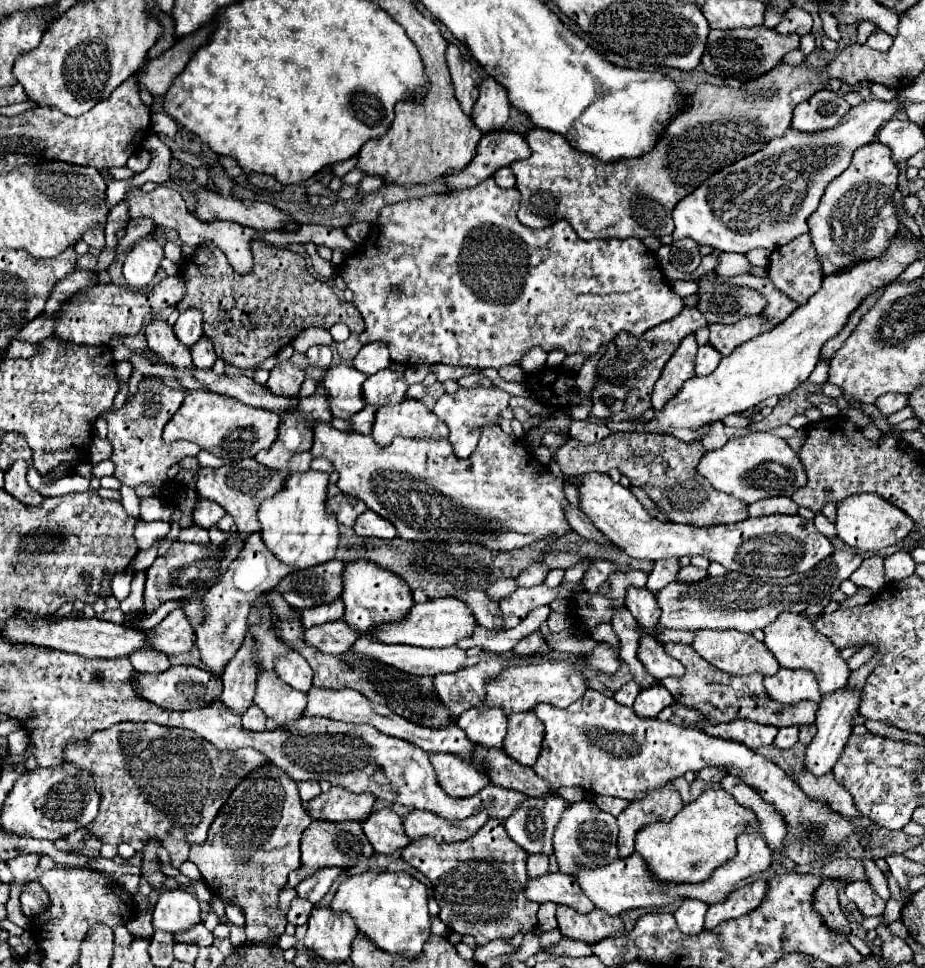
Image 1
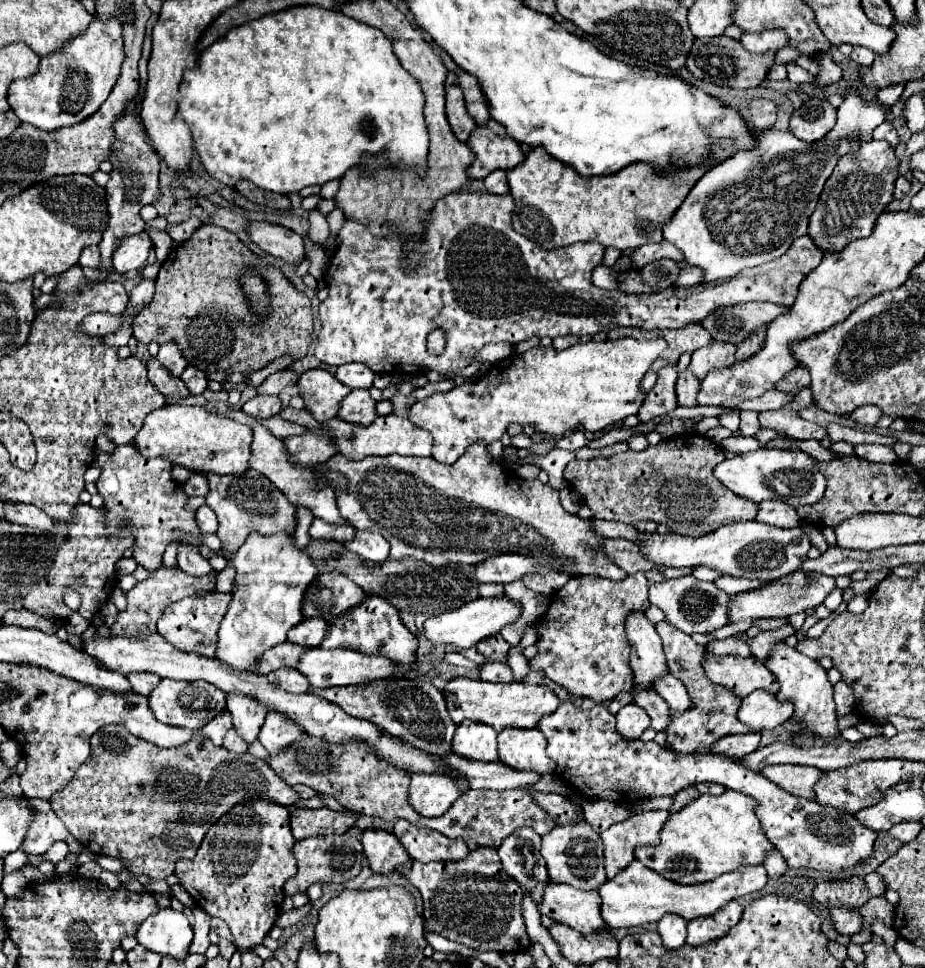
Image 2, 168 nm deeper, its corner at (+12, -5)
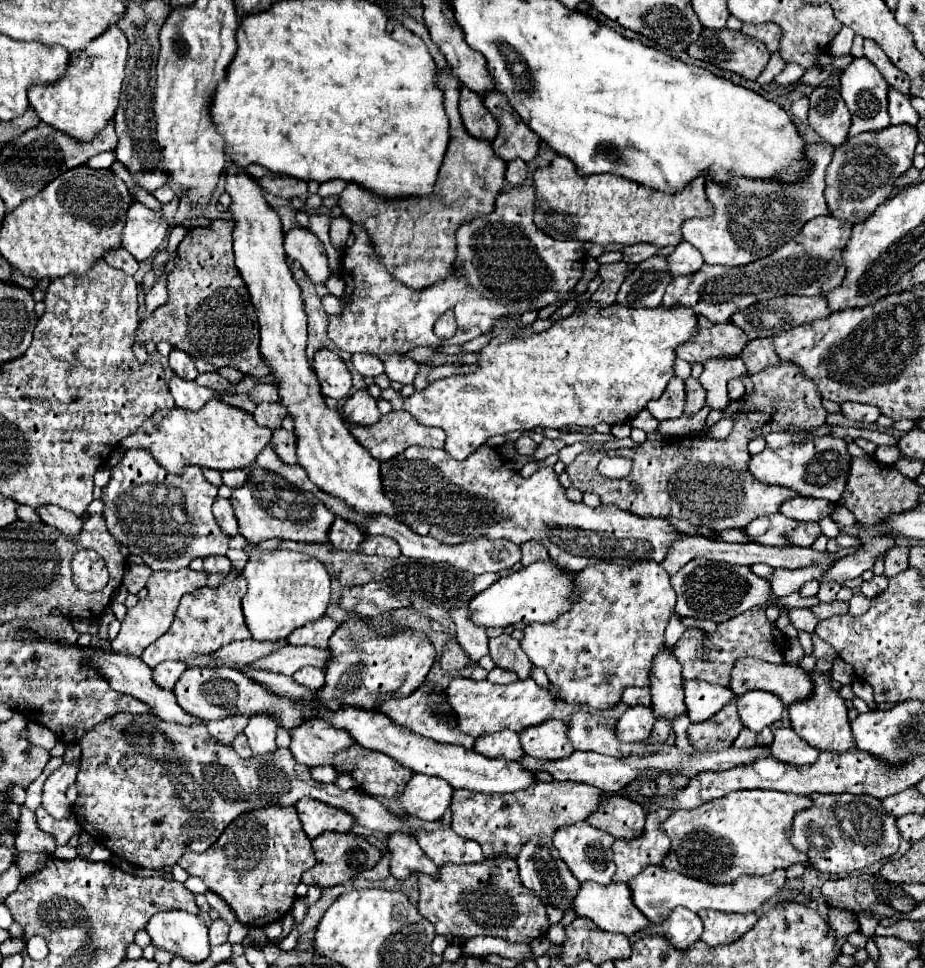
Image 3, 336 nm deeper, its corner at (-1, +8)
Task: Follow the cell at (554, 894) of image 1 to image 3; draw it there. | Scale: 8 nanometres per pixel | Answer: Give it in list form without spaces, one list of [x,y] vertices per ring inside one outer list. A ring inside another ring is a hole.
[[[583,882],[573,900],[573,910],[577,916],[591,918],[601,930],[621,932],[625,936],[631,936],[633,932],[643,930],[649,924],[649,920],[645,920],[645,916],[641,916],[641,912],[637,912],[637,908],[633,908],[629,888],[623,882],[611,882],[607,886],[601,886],[595,882]]]

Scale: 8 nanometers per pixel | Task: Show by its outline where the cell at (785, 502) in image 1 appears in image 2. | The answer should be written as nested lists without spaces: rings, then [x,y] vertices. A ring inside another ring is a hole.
[[[762,501],[756,521],[782,527],[782,529],[792,529],[802,525],[796,509],[784,501]]]

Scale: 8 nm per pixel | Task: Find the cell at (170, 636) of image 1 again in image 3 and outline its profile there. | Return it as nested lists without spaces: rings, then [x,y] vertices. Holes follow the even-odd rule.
[[[239,574],[235,580],[225,580],[215,588],[203,586],[197,592],[185,594],[177,606],[171,628],[155,644],[145,648],[141,660],[145,660],[145,664],[153,668],[155,662],[187,660],[187,656],[213,652],[235,640],[247,640],[249,630],[245,628],[245,618],[241,612],[241,598],[245,596],[245,592],[247,580],[243,574]]]

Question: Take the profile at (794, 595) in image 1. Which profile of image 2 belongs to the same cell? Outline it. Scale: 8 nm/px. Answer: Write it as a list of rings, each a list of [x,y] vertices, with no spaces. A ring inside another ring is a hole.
[[[798,569],[796,573],[782,577],[780,581],[772,581],[756,591],[734,595],[732,605],[730,605],[730,619],[732,623],[736,623],[736,621],[758,621],[764,617],[788,617],[792,613],[800,613],[800,611],[806,611],[824,603],[824,599],[834,589],[836,589],[834,577],[820,575],[820,573],[804,573]]]

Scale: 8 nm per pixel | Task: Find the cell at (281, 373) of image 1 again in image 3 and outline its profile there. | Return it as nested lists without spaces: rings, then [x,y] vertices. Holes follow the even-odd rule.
[[[261,402],[261,404],[257,404],[253,416],[255,416],[257,424],[269,426],[271,430],[275,430],[281,426],[283,418],[287,416],[287,408],[281,402]]]

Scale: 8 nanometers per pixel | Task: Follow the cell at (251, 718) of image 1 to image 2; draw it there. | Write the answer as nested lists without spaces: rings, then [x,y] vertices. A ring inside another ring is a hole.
[[[230,729],[224,737],[224,749],[232,751],[232,753],[246,753],[248,751],[248,745],[244,745],[244,741],[240,739],[240,735],[236,733],[236,729]]]

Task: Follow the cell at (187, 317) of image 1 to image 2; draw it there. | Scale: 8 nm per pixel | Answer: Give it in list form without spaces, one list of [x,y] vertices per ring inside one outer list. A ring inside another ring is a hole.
[[[174,343],[172,345],[160,345],[158,361],[172,373],[172,377],[180,377],[182,371],[186,369],[186,365],[188,365],[182,357],[182,351]]]

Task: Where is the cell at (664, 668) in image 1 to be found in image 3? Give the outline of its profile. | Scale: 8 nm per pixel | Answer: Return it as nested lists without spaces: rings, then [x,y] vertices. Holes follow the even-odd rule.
[[[685,680],[683,690],[685,690],[685,706],[691,722],[707,720],[733,698],[733,692],[727,686],[709,684],[703,680]]]

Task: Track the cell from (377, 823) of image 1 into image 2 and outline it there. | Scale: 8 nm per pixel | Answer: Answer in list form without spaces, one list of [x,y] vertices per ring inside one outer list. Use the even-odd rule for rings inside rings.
[[[376,829],[364,831],[362,845],[364,845],[364,853],[370,861],[370,869],[374,873],[386,875],[410,861],[406,849],[400,845],[400,841],[396,839],[394,833],[376,831]]]

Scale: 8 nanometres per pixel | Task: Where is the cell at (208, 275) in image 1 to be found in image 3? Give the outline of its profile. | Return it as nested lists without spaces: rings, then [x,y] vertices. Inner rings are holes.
[[[213,220],[211,226],[191,228],[185,234],[177,248],[175,270],[167,274],[169,300],[139,324],[135,340],[167,340],[193,358],[201,358],[219,368],[233,366],[243,374],[261,378],[267,376],[271,368],[257,350],[259,324],[255,308],[233,264],[233,228],[233,220]]]

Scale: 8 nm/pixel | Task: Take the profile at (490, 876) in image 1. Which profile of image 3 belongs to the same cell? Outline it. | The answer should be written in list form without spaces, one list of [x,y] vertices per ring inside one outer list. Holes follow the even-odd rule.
[[[509,856],[485,858],[479,864],[445,864],[437,876],[419,876],[419,912],[449,940],[495,936],[507,942],[531,944],[549,928],[549,916],[543,900],[529,892],[519,876],[517,862]]]

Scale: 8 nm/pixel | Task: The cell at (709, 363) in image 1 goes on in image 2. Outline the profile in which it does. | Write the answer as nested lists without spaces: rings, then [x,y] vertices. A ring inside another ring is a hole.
[[[690,369],[678,375],[676,381],[676,397],[680,407],[696,407],[696,395],[698,395],[698,385],[700,381],[692,375]]]

